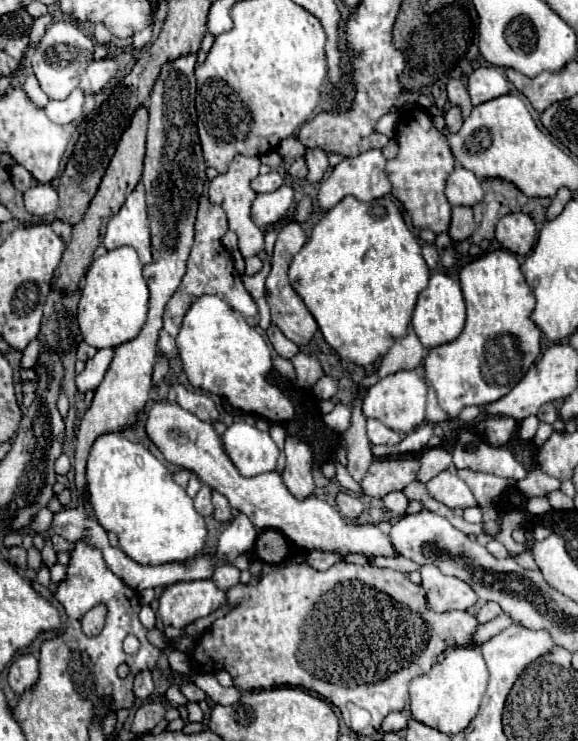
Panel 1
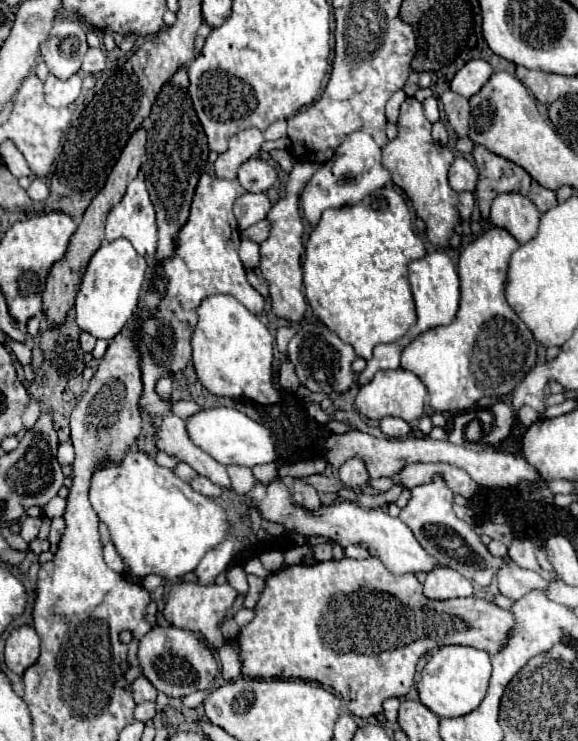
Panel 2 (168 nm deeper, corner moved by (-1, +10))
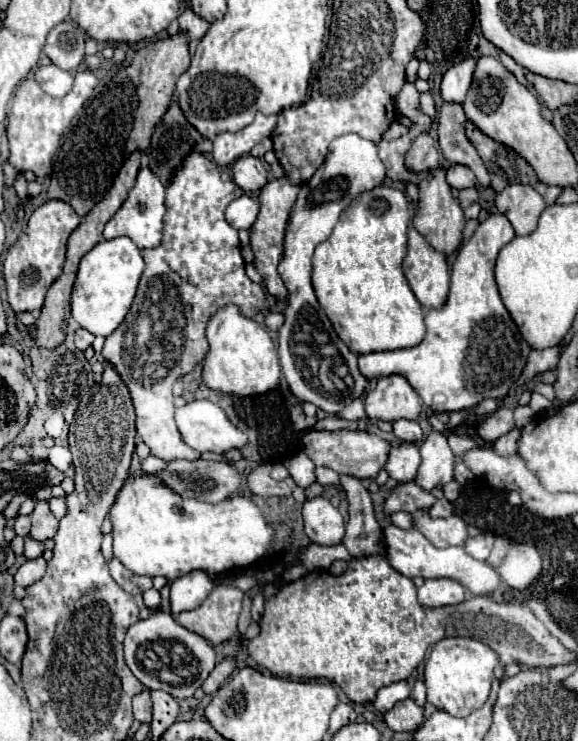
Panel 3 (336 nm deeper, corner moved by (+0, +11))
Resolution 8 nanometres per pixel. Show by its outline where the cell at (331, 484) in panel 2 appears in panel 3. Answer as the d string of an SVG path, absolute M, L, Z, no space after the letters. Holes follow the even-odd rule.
M258 465L250 475L248 475L248 487L252 493L260 495L260 497L270 497L270 495L292 495L296 483L292 477L286 477L284 481L274 481L268 475L266 465Z

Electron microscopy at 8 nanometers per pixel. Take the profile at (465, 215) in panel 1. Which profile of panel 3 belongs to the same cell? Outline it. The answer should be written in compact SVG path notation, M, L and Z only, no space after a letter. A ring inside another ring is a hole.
M472 187L472 189L462 189L460 193L458 193L458 201L460 201L460 205L462 207L468 207L468 205L472 205L472 203L478 203L478 191Z

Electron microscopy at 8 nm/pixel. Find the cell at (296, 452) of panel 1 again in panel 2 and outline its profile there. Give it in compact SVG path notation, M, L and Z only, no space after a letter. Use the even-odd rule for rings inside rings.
M295 480L293 500L295 500L295 504L299 504L301 508L311 510L311 512L319 510L319 506L321 506L321 498L319 498L317 490L311 484L307 484L305 480Z

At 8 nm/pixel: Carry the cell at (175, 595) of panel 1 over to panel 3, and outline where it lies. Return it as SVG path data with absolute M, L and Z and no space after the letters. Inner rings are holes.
M218 583L200 607L178 613L176 621L188 631L202 635L212 645L228 641L236 635L242 597L244 593L240 589Z

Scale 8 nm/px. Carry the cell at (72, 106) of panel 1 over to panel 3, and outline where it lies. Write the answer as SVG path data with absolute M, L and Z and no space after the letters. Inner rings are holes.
M56 65L40 67L34 77L40 83L40 87L48 95L52 95L52 97L64 97L64 95L68 95L72 85L74 85L74 75L68 73L68 71L58 69Z

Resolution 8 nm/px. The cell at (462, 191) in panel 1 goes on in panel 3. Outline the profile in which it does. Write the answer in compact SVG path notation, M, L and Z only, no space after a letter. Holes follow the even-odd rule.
M452 165L452 167L448 169L448 173L446 173L446 181L448 181L448 185L450 185L452 189L458 189L458 191L476 185L474 173L472 173L468 167L464 167L464 165Z

